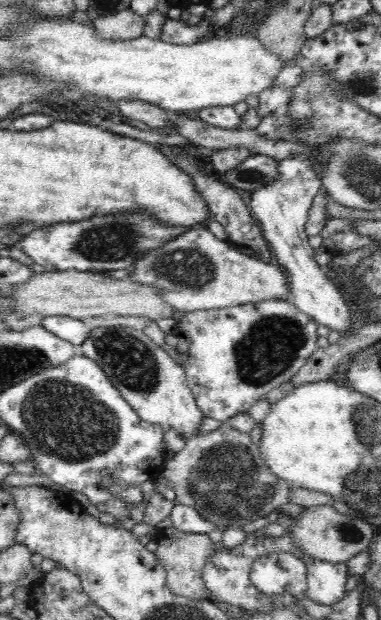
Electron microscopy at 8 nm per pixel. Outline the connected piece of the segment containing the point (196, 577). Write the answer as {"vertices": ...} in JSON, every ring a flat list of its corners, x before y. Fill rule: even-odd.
{"vertices":[[169,527,159,532,156,539,159,541,159,546,154,554,166,569,167,577,165,581,167,587,174,594,187,596,191,599,209,598,202,578,202,569,211,554,215,552,215,542,208,537,208,533,186,533,178,531,174,527]]}

